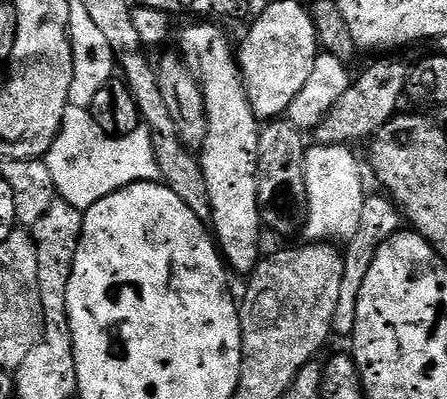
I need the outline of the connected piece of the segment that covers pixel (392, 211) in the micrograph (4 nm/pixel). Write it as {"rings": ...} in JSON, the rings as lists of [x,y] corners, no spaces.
{"rings":[[[368,194],[363,201],[361,209],[361,225],[357,225],[357,233],[346,240],[343,260],[345,261],[345,277],[341,281],[341,297],[337,301],[337,313],[333,317],[332,332],[336,336],[350,337],[355,332],[357,321],[357,299],[361,293],[361,285],[365,285],[365,275],[369,273],[369,267],[373,265],[373,257],[377,257],[377,249],[389,241],[401,230],[401,212],[394,202],[386,194]]]}

